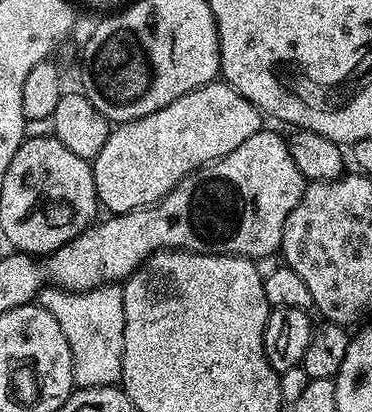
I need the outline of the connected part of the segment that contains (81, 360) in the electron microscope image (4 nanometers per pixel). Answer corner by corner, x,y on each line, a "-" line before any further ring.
47,285
39,291
36,302
56,317
64,337
68,337
74,381
78,387
112,387
121,380
124,353
124,297
121,286
107,285
71,293
61,287

